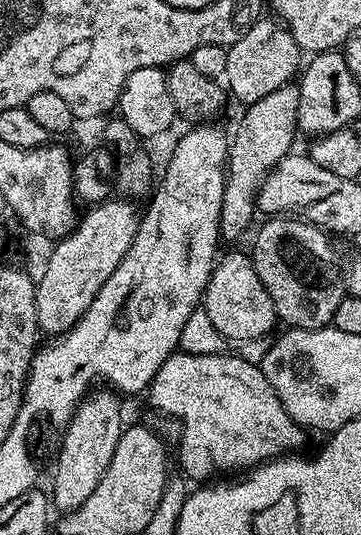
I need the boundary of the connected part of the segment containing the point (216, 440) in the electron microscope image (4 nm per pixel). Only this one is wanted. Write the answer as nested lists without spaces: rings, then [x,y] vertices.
[[[230,351],[212,355],[174,352],[150,381],[149,397],[152,408],[159,409],[160,412],[167,413],[165,415],[167,418],[176,418],[180,422],[182,442],[178,445],[176,461],[177,464],[178,461],[182,464],[183,471],[187,473],[185,476],[191,482],[198,481],[194,483],[206,483],[219,475],[234,475],[239,471],[249,471],[261,465],[263,461],[293,454],[301,450],[298,448],[305,443],[308,436],[307,430],[295,423],[292,415],[288,415],[288,411],[284,411],[280,395],[276,395],[272,383],[268,383],[262,366],[235,357]]]

